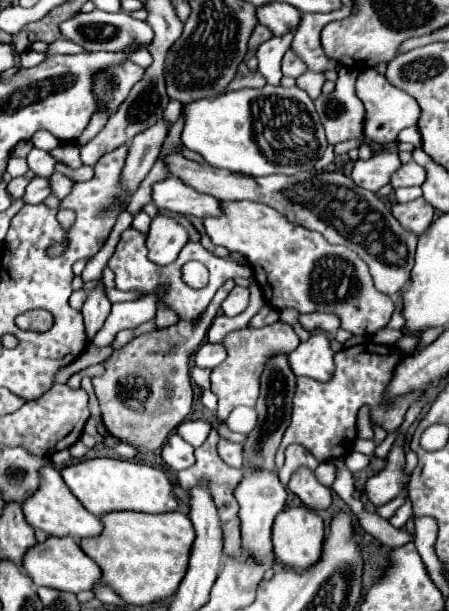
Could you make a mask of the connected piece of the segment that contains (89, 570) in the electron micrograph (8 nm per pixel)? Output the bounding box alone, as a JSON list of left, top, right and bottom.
[22,537,100,591]

